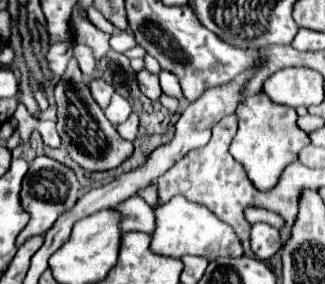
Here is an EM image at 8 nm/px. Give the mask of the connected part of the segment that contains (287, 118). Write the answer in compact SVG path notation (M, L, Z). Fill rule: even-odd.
M255 94L253 98L245 98L237 108L239 130L231 142L231 154L237 162L243 164L247 176L259 190L271 190L283 168L297 160L297 154L303 146L309 144L309 136L297 126L297 112L289 106L275 104L267 94Z

